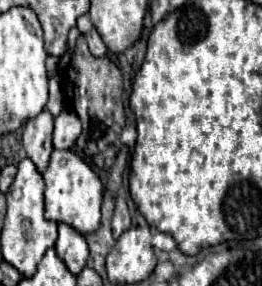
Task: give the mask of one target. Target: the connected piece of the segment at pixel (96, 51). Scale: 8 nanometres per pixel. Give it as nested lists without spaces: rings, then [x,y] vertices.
[[[92,30],[92,32],[86,36],[86,42],[88,42],[88,48],[90,48],[90,54],[92,54],[92,56],[100,58],[100,56],[106,54],[106,46],[104,46],[104,42],[102,42],[102,38],[100,38],[100,34],[98,34],[96,30]]]

